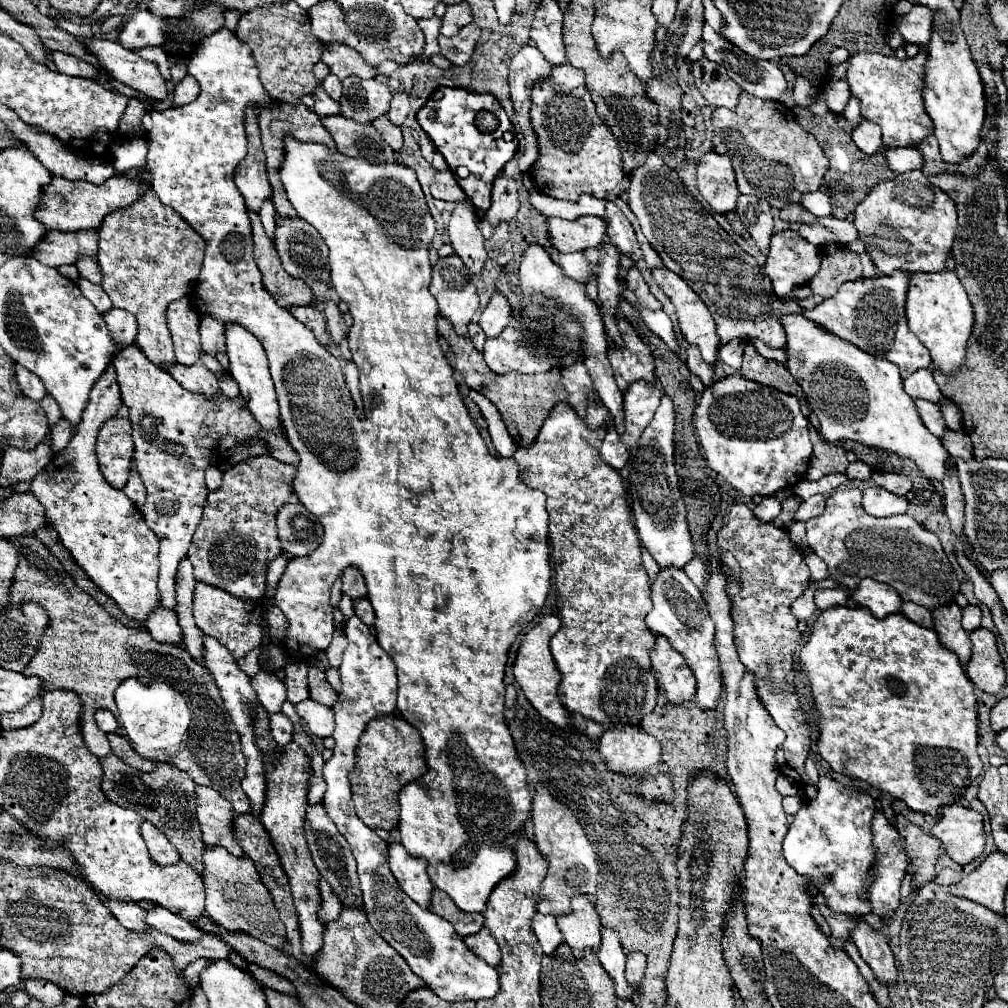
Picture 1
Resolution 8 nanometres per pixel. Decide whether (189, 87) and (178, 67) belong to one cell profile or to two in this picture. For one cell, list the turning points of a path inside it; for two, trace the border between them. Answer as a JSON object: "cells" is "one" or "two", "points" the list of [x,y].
{"cells":"two","points":[[172,86],[177,85],[189,73],[199,82],[201,87],[201,93],[195,101]]}

